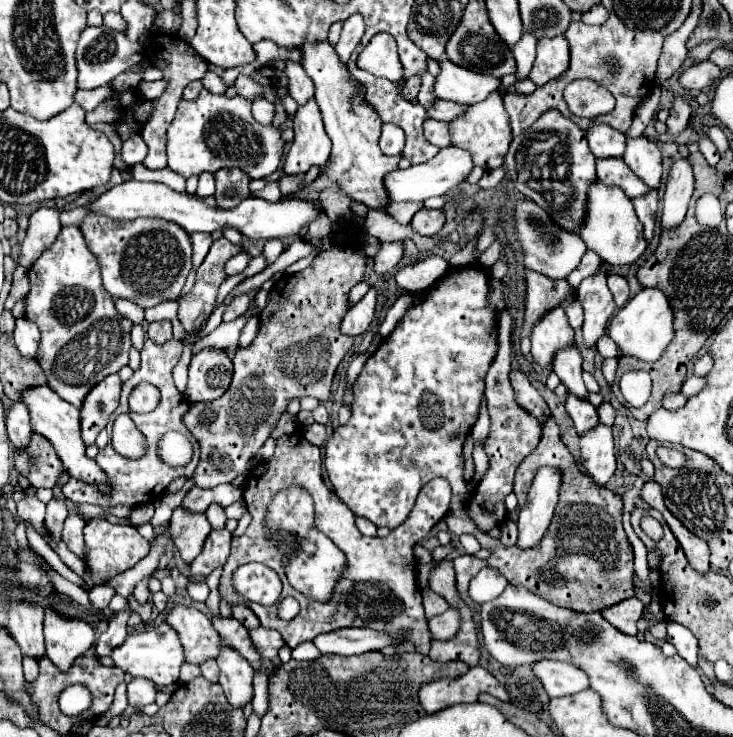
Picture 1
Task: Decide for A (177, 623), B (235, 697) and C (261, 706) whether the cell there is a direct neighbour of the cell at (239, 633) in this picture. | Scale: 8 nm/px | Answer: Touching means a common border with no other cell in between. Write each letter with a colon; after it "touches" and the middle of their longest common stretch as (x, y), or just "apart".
A: touches (214, 627)
B: touches (238, 653)
C: touches (265, 669)

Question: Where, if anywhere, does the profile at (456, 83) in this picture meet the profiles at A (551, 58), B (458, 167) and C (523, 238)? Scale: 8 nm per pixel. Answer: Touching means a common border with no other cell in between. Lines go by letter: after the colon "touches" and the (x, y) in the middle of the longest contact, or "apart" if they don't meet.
A: apart
B: apart
C: apart

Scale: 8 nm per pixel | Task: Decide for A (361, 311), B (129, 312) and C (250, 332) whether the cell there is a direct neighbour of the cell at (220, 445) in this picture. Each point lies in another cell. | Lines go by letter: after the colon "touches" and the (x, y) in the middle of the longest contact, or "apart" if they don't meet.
A: touches (341, 325)
B: apart
C: touches (255, 336)

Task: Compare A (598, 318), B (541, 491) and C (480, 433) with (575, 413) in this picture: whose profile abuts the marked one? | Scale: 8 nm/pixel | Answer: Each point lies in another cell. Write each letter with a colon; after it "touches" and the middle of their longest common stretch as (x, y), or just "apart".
A: apart
B: apart
C: apart

